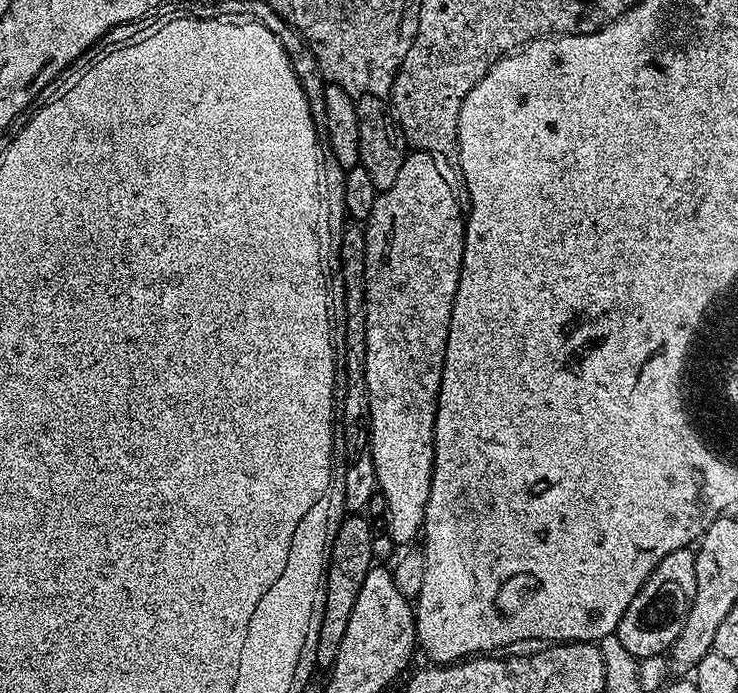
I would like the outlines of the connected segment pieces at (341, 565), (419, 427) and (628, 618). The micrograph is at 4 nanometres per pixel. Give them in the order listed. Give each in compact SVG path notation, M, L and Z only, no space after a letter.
M348 514L345 517L345 520L341 519L337 523L328 549L328 577L324 583L324 609L318 630L315 665L320 670L331 669L332 663L336 661L338 646L342 646L342 634L346 634L346 622L350 622L350 610L354 610L354 602L358 602L358 590L362 590L362 582L366 582L366 574L374 566L373 525L360 514Z
M409 151L402 162L402 170L398 170L398 179L390 190L379 193L374 202L374 210L370 210L366 227L364 228L364 241L366 242L366 258L364 259L364 325L366 326L366 354L364 355L364 381L368 391L368 446L372 450L376 487L379 495L386 498L388 515L386 517L386 534L392 539L393 545L408 544L412 539L421 535L426 514L426 502L430 498L432 485L432 467L434 466L434 422L436 421L436 399L440 393L442 382L442 366L446 358L446 346L450 334L450 318L454 298L460 281L462 258L464 257L464 225L465 217L462 215L462 204L456 201L444 172L439 168L437 157L431 152Z
M691 547L679 548L662 562L646 578L642 590L634 594L634 602L626 606L626 614L622 614L622 622L618 622L615 634L622 646L635 658L659 656L667 653L672 644L682 634L682 626L686 626L686 618L690 614L690 606L696 593L696 553Z

